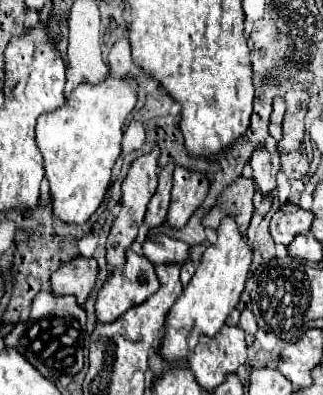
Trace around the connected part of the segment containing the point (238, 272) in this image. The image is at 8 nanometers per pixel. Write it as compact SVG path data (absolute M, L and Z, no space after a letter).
M231 215L223 217L221 225L217 227L217 241L205 249L195 275L169 311L165 323L165 337L161 343L161 355L167 361L175 363L179 359L185 359L195 349L199 335L213 337L225 325L227 315L237 307L241 299L251 261L253 247L249 245L247 237L239 233L237 223Z

